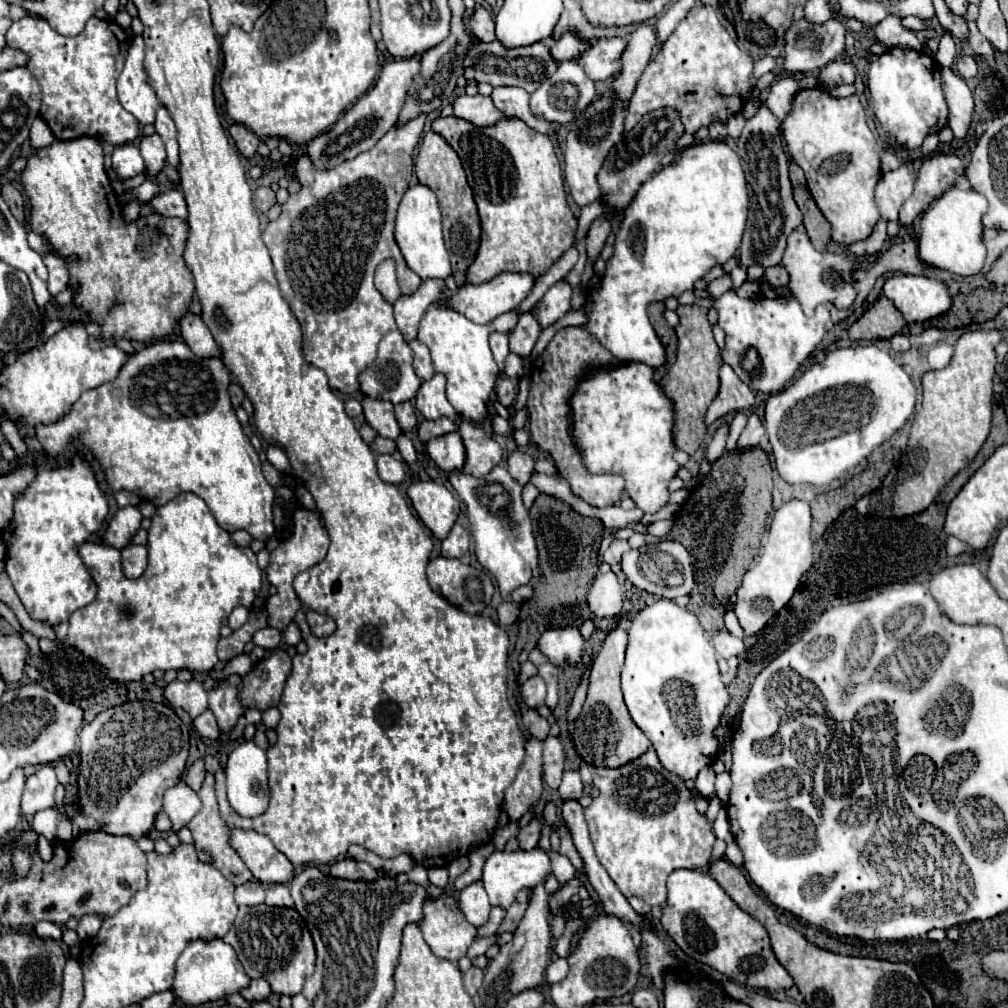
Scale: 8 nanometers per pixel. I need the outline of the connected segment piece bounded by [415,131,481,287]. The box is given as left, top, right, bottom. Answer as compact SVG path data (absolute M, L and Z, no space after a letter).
M429 131L423 137L423 143L419 147L419 155L415 161L415 175L419 177L421 185L427 185L437 195L437 201L439 201L439 207L443 213L445 247L451 257L455 283L457 283L457 287L461 287L461 285L465 285L465 271L475 259L475 253L479 247L479 233L481 233L479 215L477 215L477 207L473 201L473 191L467 185L463 165L461 165L457 153L447 145L447 141L441 135Z

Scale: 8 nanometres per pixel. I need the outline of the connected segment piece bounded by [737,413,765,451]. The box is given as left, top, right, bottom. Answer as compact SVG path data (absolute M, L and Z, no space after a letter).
M751 413L749 415L749 423L747 427L743 429L739 441L737 441L737 449L739 451L745 451L749 447L757 447L759 445L759 439L765 435L765 427L763 427L763 421L759 419L759 415Z

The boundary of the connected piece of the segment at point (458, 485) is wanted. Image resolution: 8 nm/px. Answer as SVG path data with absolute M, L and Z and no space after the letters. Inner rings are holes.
M495 467L489 475L485 477L471 477L465 475L461 471L453 473L449 477L453 489L459 493L459 497L463 499L463 503L467 505L467 517L471 523L471 533L475 539L475 555L477 561L493 573L493 577L497 579L499 591L503 597L509 597L517 587L527 585L531 581L531 573L533 569L539 567L539 559L537 559L537 545L533 539L533 531L531 531L531 519L529 519L529 511L523 505L521 493L523 487L509 475L507 469L503 467ZM499 483L511 497L511 507L499 515L489 513L489 501L491 497L485 493L487 485Z

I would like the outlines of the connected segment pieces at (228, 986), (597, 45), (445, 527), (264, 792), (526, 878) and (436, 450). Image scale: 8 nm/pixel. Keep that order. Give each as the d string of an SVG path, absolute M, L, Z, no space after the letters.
M213 939L213 941L193 941L187 945L187 949L181 953L177 961L173 991L179 999L185 1001L185 1005L201 1005L205 1001L219 999L225 993L241 991L247 985L249 977L243 973L243 967L233 947L229 947L221 939Z
M597 39L591 47L577 57L577 63L593 81L605 81L621 71L621 53L625 49L625 39Z
M415 481L407 493L425 527L437 539L445 539L459 515L459 501L451 491L437 481Z
M243 741L243 743L235 745L235 749L229 753L225 775L227 775L227 799L239 815L257 817L257 815L265 813L265 807L269 805L265 751L261 751L253 741Z
M531 849L531 851L513 851L513 853L501 853L501 851L495 851L487 861L485 861L485 867L482 871L483 887L487 889L489 893L489 901L491 905L497 905L497 907L511 907L511 903L515 901L515 895L525 889L525 887L533 887L537 885L539 881L543 881L547 875L551 873L551 863L549 863L549 857L543 849Z
M457 431L431 439L427 443L427 453L445 471L461 469L463 461L465 461L465 447L463 447L463 441Z

